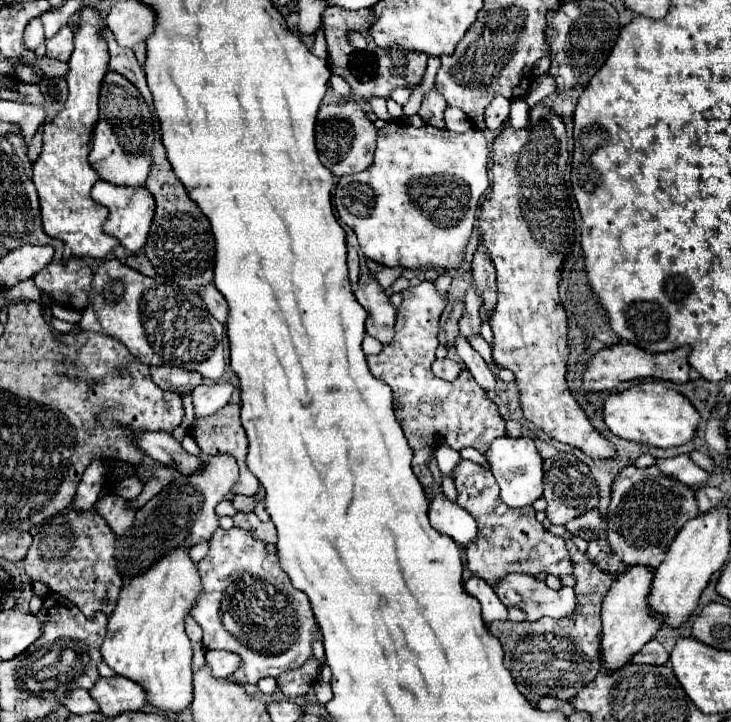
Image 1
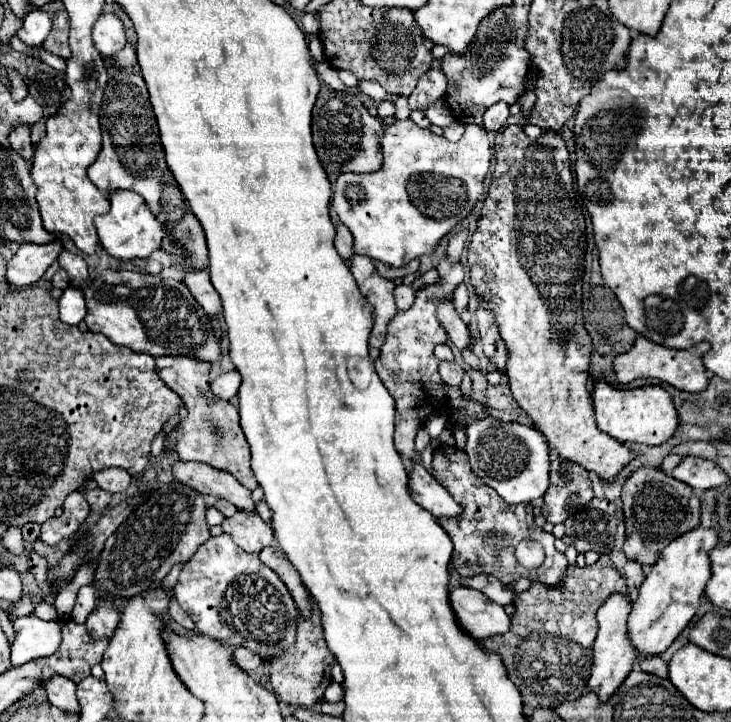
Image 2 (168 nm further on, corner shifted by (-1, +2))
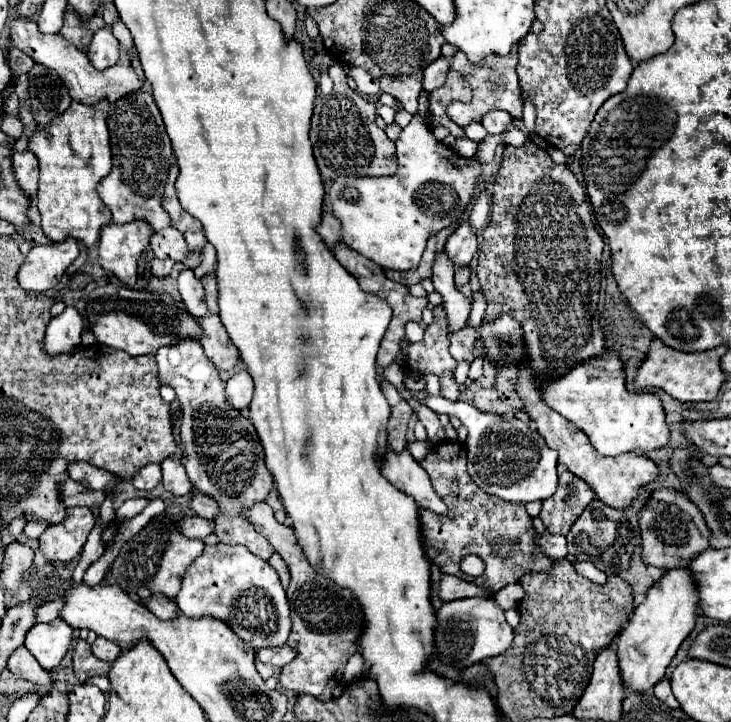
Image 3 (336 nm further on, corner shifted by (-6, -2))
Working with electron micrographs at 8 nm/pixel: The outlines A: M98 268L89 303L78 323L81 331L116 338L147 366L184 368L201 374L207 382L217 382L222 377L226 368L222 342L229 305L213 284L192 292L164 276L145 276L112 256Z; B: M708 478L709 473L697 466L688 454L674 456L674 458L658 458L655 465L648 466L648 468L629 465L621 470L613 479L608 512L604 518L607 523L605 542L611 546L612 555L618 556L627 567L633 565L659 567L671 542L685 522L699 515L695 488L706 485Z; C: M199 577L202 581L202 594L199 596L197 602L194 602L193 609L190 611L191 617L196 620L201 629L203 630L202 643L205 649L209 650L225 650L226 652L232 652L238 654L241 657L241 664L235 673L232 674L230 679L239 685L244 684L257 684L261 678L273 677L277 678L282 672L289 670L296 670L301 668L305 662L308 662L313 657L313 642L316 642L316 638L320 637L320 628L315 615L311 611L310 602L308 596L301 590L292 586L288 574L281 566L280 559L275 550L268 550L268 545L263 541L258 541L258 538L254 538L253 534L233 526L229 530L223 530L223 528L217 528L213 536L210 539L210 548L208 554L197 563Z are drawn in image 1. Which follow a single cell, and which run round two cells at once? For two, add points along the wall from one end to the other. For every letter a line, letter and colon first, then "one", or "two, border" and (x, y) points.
A: two, border (198, 292), (205, 308), (224, 325)
B: two, border (655, 465), (667, 475), (694, 488)
C: one

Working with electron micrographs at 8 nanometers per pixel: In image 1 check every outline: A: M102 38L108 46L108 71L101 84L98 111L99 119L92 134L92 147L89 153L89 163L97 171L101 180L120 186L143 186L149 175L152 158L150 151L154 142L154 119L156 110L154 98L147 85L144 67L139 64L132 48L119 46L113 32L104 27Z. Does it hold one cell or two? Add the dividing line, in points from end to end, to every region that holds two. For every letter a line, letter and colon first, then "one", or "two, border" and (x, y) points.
A: two, border (108, 71), (112, 70), (121, 73), (138, 90), (149, 111), (154, 116)

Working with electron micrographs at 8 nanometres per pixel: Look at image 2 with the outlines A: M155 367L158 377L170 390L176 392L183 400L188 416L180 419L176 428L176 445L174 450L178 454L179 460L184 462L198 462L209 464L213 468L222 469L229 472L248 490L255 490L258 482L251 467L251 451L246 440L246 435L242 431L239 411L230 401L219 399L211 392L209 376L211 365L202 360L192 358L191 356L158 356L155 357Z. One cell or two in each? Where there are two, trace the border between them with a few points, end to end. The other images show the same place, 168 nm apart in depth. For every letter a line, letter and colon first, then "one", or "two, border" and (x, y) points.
A: one

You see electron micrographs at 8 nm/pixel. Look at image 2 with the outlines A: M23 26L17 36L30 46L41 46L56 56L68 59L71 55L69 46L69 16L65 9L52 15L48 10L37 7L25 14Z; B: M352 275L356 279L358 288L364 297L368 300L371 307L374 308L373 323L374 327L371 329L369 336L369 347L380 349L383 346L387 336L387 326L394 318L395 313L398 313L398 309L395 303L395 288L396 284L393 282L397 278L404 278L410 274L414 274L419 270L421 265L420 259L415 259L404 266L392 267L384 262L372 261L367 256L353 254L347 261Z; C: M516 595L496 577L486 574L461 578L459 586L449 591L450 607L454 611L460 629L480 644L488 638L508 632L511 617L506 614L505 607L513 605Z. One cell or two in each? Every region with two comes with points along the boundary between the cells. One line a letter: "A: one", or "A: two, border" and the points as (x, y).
A: two, border (52, 15), (51, 27), (41, 44)
B: two, border (375, 261), (374, 267), (377, 273), (392, 281)
C: two, border (459, 585), (473, 587), (504, 607)

